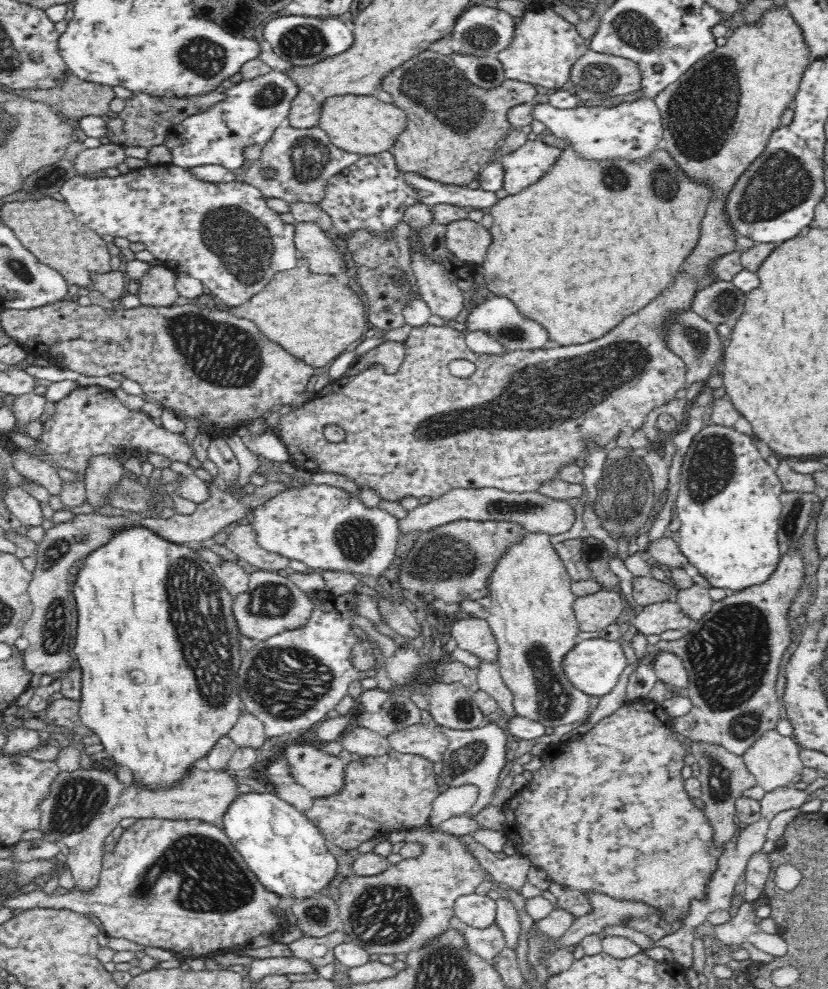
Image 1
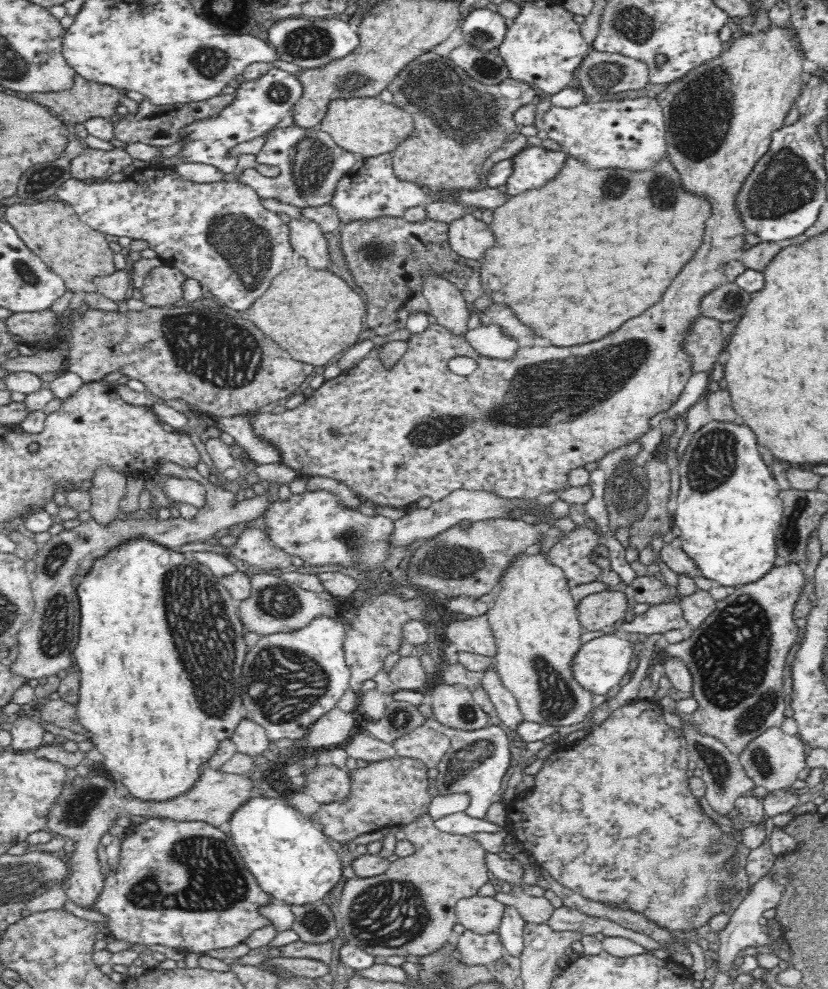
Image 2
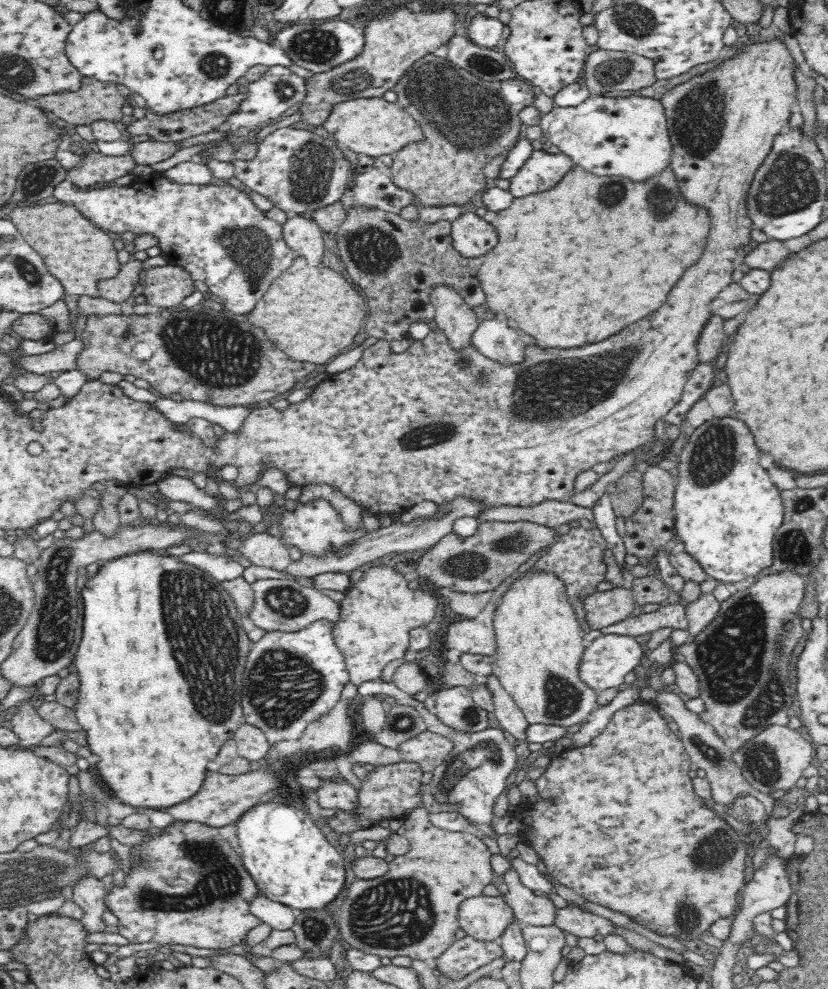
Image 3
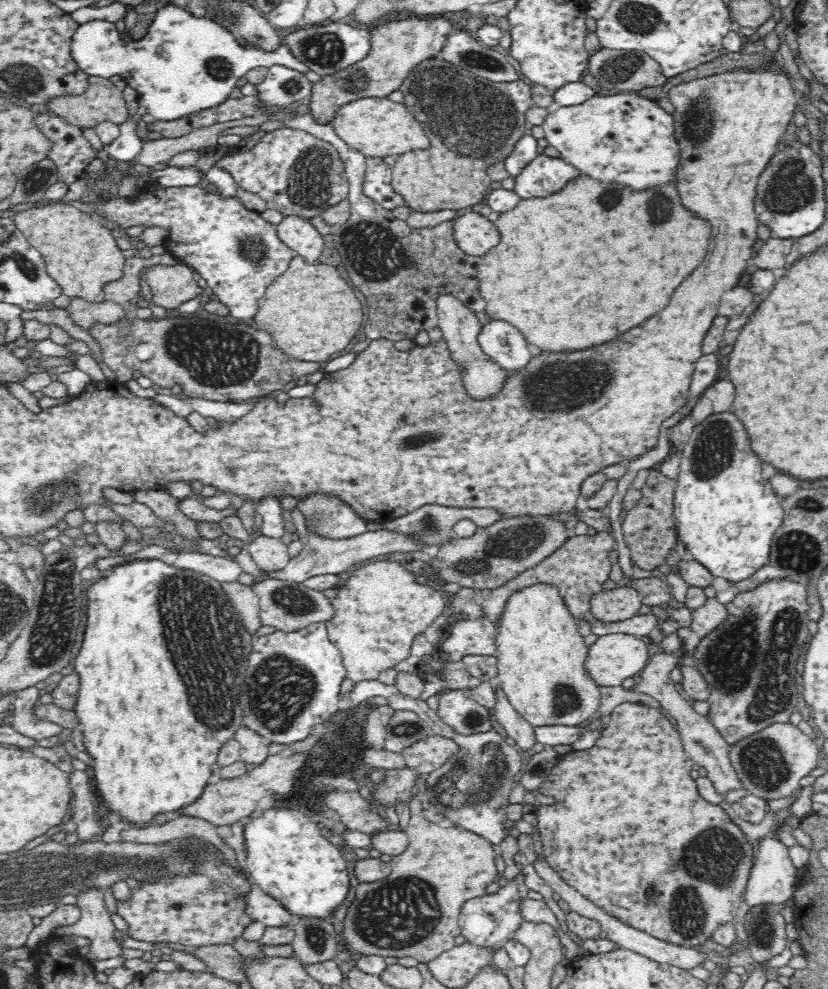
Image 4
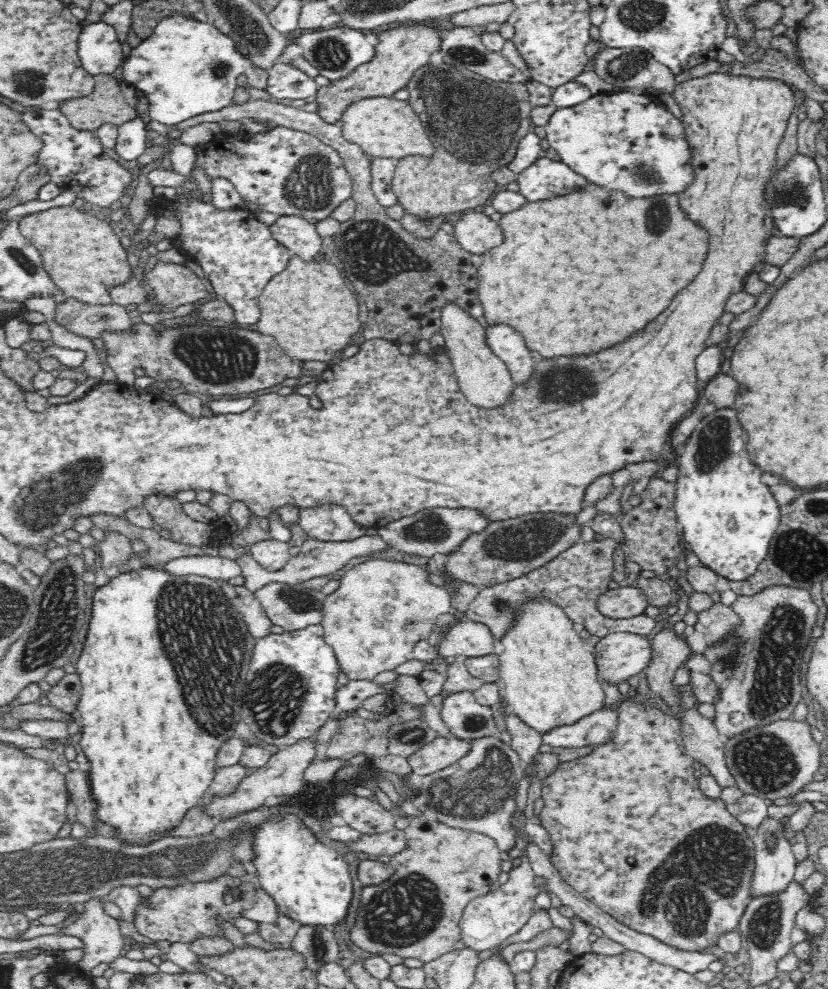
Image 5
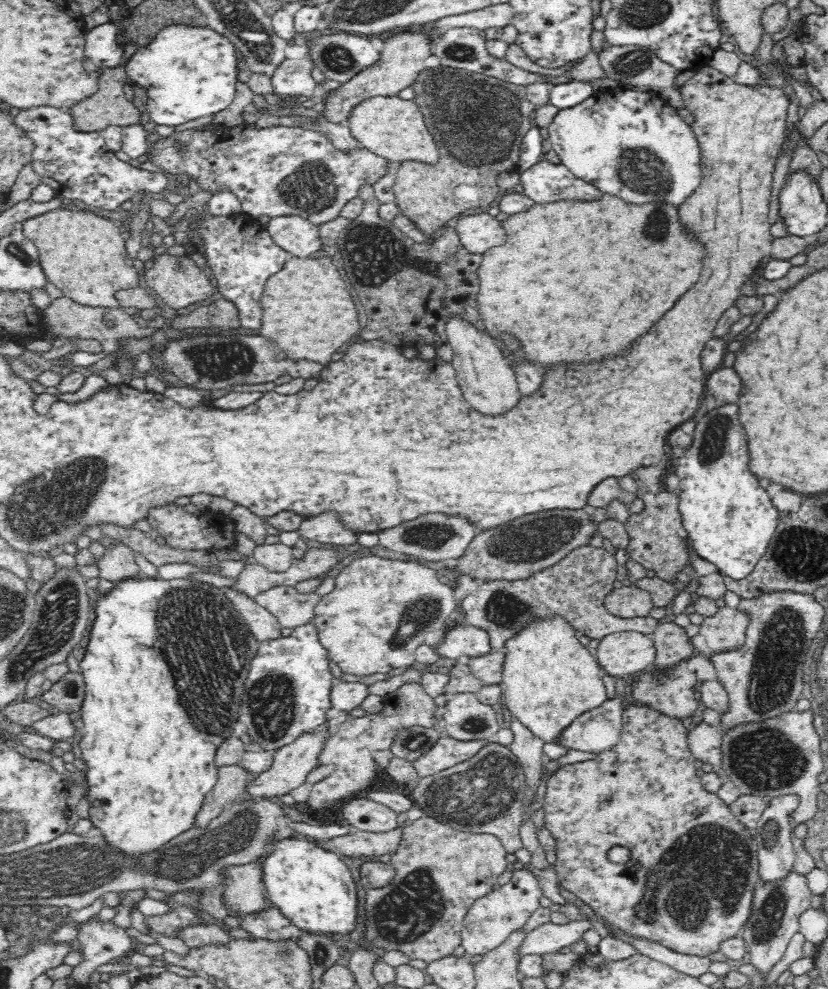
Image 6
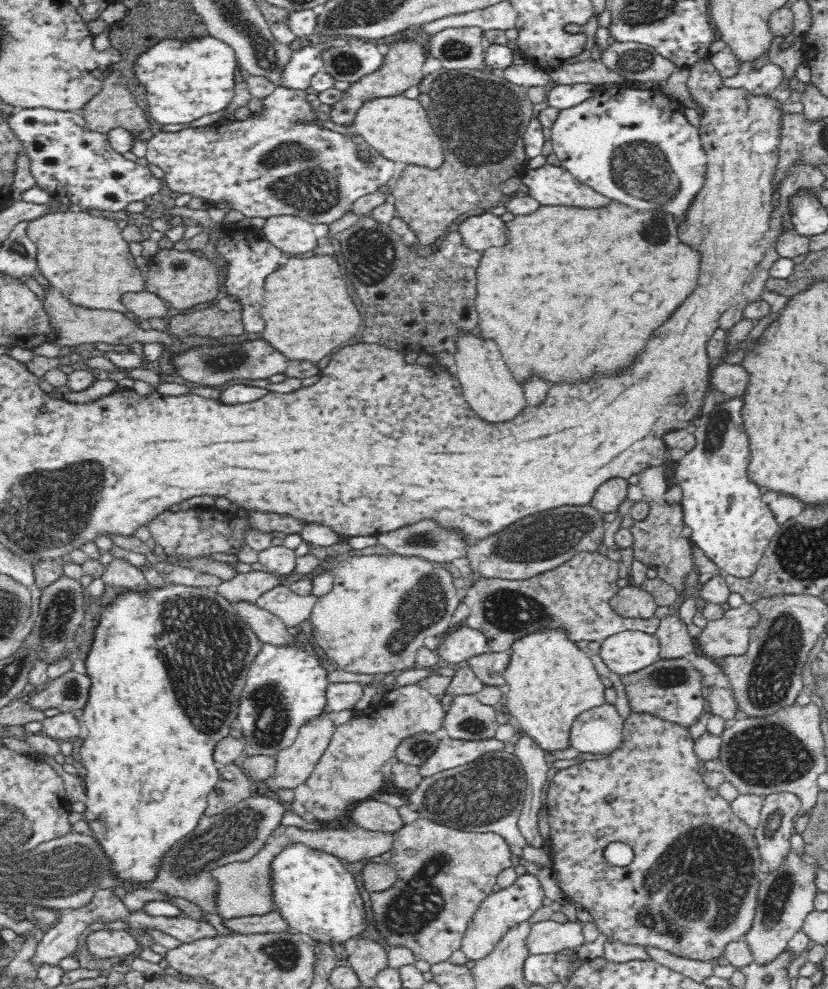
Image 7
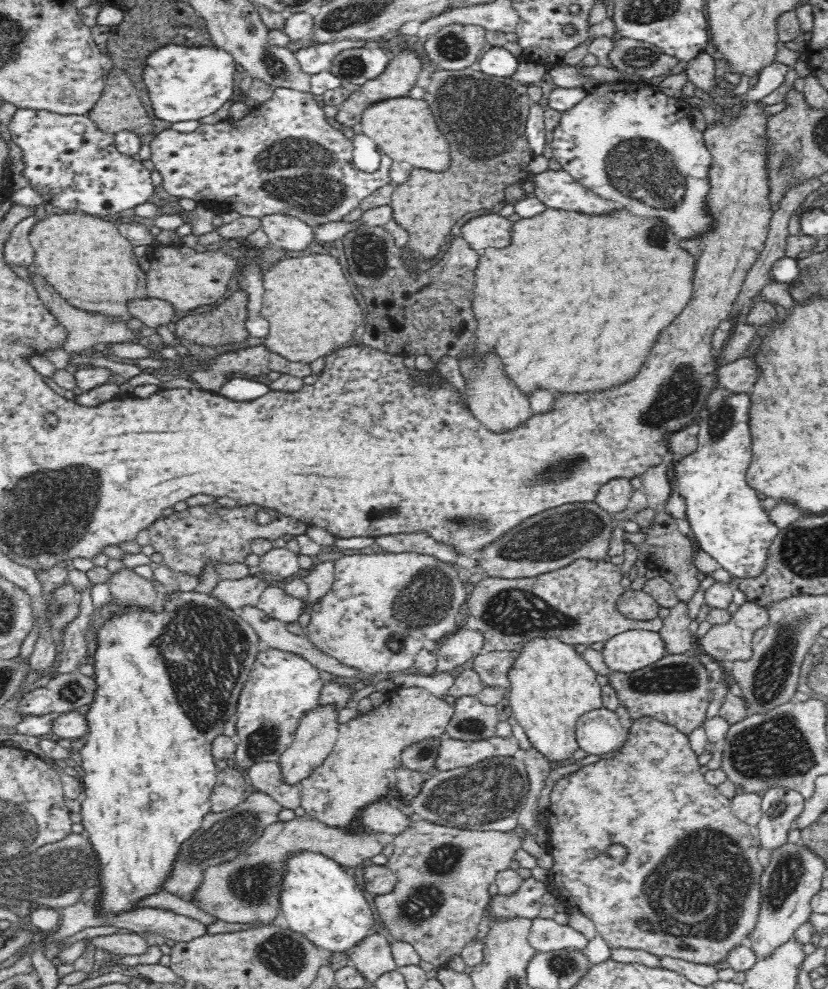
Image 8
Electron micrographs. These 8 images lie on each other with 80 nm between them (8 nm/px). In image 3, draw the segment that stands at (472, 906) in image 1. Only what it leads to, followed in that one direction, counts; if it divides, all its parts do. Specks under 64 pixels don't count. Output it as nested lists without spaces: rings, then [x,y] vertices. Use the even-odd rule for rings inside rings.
[[[504,895],[474,896],[464,900],[458,910],[459,926],[478,942],[498,942],[515,920],[514,909]]]

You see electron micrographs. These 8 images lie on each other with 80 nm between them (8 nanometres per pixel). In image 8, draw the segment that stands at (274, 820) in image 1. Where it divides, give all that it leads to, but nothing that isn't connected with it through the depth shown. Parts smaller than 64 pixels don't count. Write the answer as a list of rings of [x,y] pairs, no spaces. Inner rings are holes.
[[[298,852],[292,854],[286,870],[284,870],[284,884],[282,884],[282,894],[280,894],[280,903],[282,903],[281,922],[286,924],[290,931],[304,936],[314,947],[318,947],[331,954],[352,954],[362,942],[372,934],[374,926],[374,914],[354,881],[351,871],[347,871],[337,862],[330,858],[316,854],[315,852]]]

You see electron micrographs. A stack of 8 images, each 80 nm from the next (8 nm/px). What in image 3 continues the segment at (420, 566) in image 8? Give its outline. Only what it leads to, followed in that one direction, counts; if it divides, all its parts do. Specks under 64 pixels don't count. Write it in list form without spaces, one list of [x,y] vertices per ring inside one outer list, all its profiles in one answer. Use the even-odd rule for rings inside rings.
[[[382,564],[368,568],[343,593],[344,600],[340,600],[337,604],[339,617],[331,624],[330,632],[335,645],[345,658],[349,682],[356,686],[369,680],[380,679],[382,670],[388,664],[404,658],[409,649],[411,631],[414,631],[414,628],[429,627],[429,622],[434,620],[434,616],[438,616],[438,608],[442,608],[442,600],[438,600],[441,594],[430,592],[430,588],[414,588],[414,584],[410,584],[410,580],[406,580],[396,568]]]

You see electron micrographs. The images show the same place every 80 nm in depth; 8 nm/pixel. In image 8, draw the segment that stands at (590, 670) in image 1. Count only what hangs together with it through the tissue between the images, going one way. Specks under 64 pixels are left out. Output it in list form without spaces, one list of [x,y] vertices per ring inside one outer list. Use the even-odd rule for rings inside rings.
[[[641,629],[613,636],[604,643],[601,651],[608,668],[620,672],[637,671],[668,654],[660,632]]]

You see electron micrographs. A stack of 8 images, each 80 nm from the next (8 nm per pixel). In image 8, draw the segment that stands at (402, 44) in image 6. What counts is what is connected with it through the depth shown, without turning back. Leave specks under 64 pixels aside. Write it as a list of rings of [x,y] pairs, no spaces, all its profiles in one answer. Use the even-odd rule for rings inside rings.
[[[406,49],[396,55],[391,55],[388,66],[378,78],[368,80],[366,84],[352,92],[349,98],[338,107],[339,112],[336,114],[335,120],[342,125],[356,126],[356,124],[362,122],[362,114],[366,112],[366,109],[370,109],[373,105],[384,103],[386,100],[408,97],[408,92],[416,86],[418,75],[423,69],[421,66],[420,58],[416,51]]]

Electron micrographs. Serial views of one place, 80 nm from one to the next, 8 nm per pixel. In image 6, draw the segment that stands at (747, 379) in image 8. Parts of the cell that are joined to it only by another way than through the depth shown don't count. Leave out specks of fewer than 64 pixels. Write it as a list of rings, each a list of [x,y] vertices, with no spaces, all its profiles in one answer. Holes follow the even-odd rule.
[[[720,364],[707,378],[706,391],[726,403],[736,403],[742,392],[742,379],[734,367]]]

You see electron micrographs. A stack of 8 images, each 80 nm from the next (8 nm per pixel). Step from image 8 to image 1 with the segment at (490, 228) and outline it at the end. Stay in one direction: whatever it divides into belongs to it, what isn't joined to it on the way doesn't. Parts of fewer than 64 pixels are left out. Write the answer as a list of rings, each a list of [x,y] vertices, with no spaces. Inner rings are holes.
[[[466,217],[446,225],[446,246],[466,264],[484,262],[488,247],[493,242],[486,226]]]

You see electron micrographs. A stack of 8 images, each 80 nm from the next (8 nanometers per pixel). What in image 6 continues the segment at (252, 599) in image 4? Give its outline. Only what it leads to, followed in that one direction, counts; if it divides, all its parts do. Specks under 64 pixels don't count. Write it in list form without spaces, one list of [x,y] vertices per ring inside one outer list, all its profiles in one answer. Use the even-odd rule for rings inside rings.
[[[224,588],[224,592],[241,616],[242,622],[259,642],[282,638],[282,623],[270,611],[246,595],[230,591],[230,588]]]

